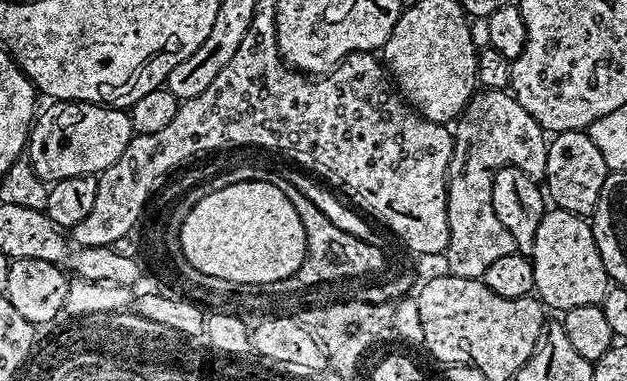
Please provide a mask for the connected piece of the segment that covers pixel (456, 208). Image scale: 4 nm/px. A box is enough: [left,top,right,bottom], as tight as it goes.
[444,89,548,279]

